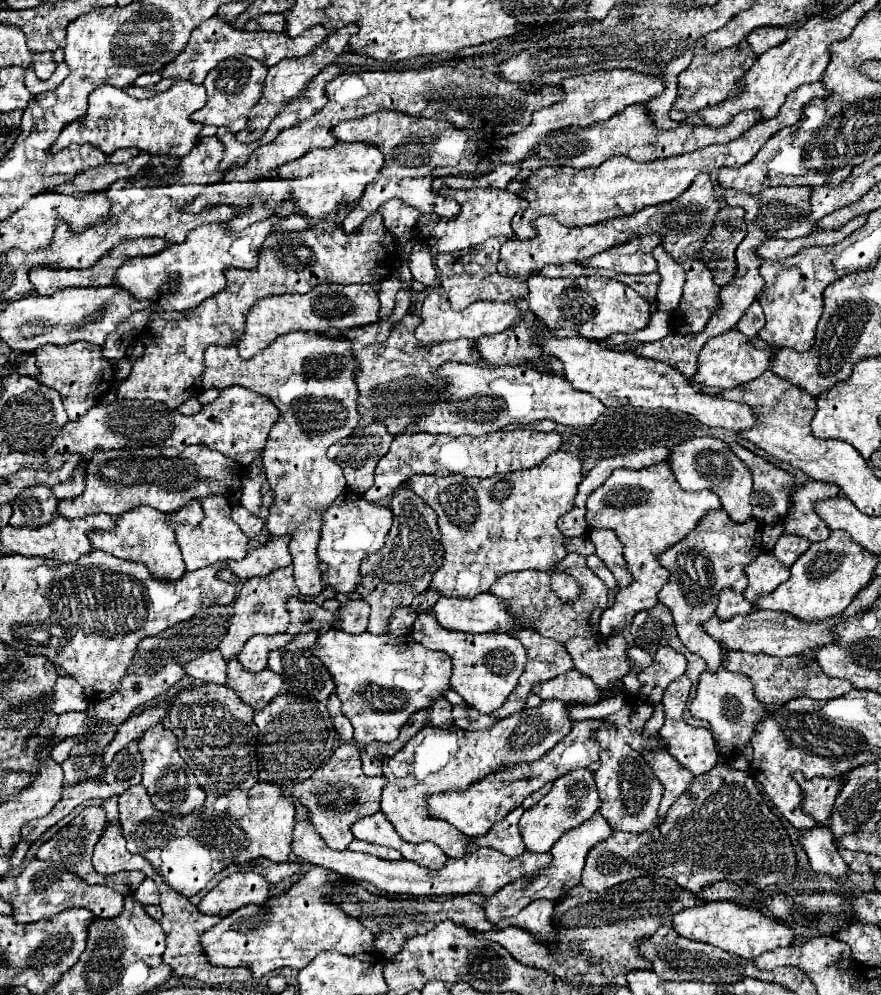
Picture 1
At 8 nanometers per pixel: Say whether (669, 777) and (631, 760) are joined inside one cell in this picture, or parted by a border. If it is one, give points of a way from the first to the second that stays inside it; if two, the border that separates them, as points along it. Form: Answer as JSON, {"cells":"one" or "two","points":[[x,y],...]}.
{"cells":"two","points":[[643,754],[646,763],[652,768],[654,775],[663,785],[663,797],[658,813],[661,822]]}

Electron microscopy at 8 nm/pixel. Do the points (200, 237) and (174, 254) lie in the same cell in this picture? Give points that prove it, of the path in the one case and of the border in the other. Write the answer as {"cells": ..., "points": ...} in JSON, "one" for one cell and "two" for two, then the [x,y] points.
{"cells":"one","points":[[188,247]]}

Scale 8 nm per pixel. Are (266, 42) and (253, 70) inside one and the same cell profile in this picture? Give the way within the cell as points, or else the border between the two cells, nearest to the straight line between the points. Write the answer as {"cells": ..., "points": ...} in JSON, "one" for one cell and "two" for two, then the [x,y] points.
{"cells":"two","points":[[214,69],[214,67],[218,66],[218,63],[229,58],[235,58],[235,56],[248,56],[249,58],[257,59],[264,62],[269,68]]}

